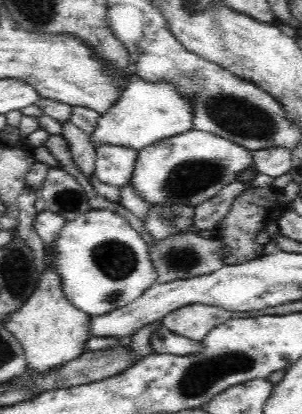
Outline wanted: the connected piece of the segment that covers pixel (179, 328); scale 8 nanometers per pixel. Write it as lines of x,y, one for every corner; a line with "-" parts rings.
194,304
169,313
162,325
177,335
183,335
195,341
202,339
218,325
232,319
231,312
213,306

